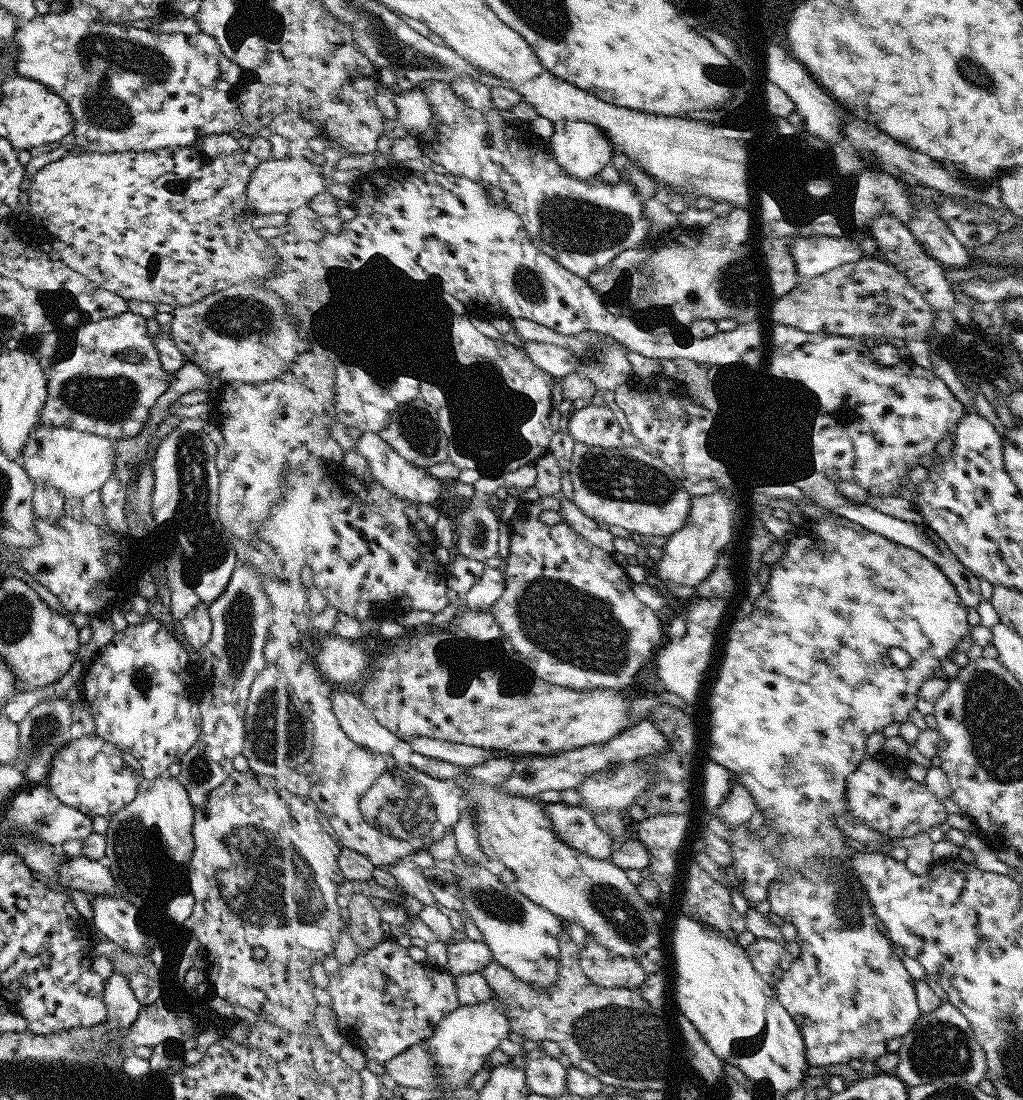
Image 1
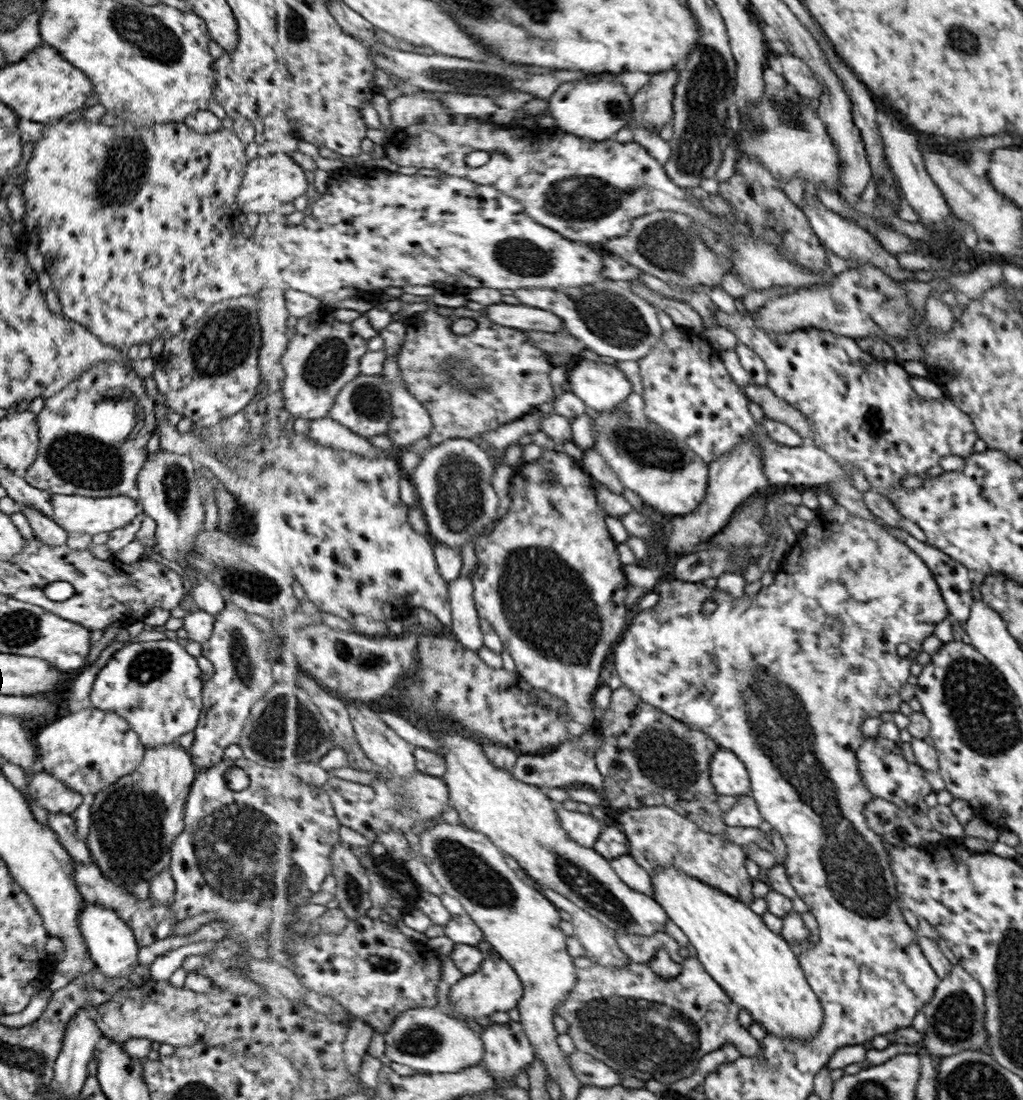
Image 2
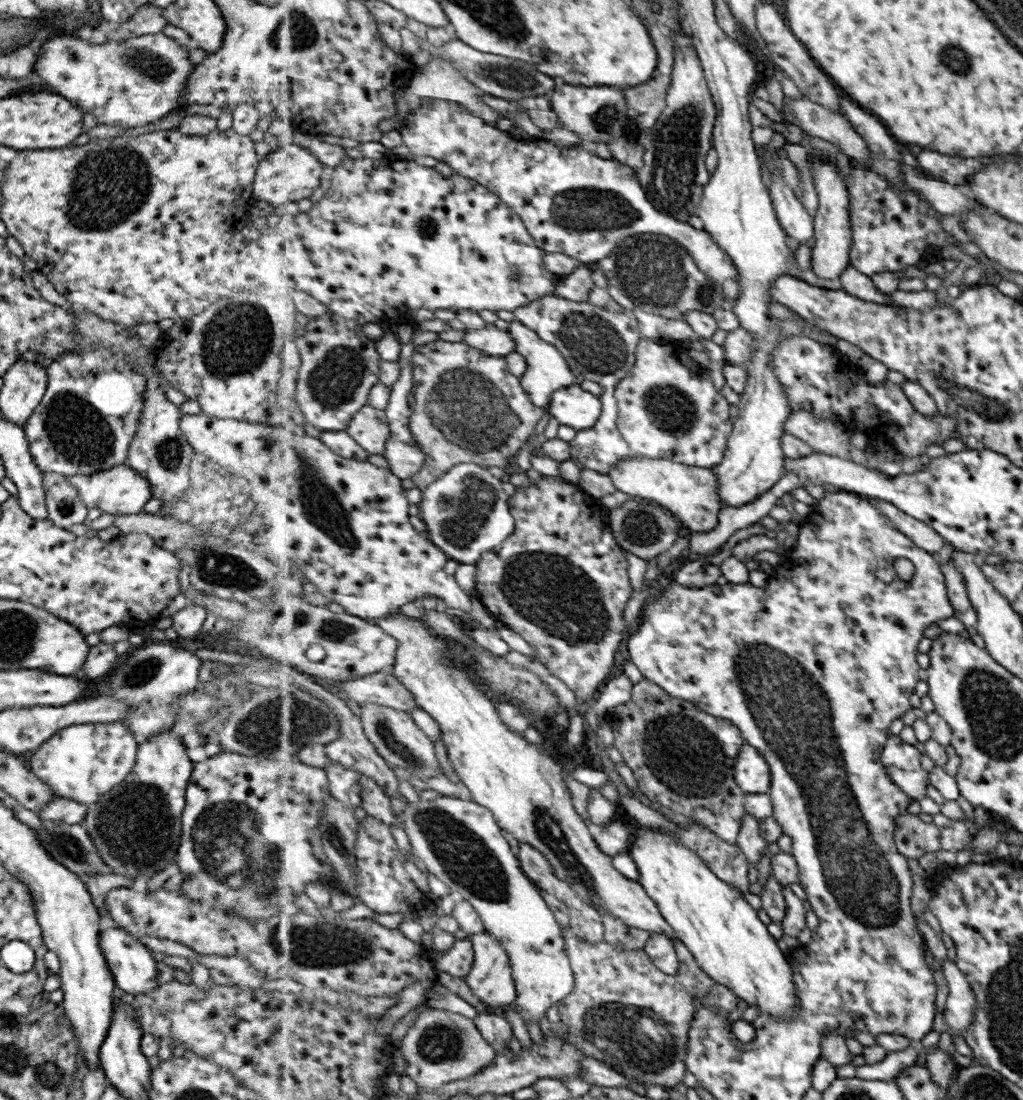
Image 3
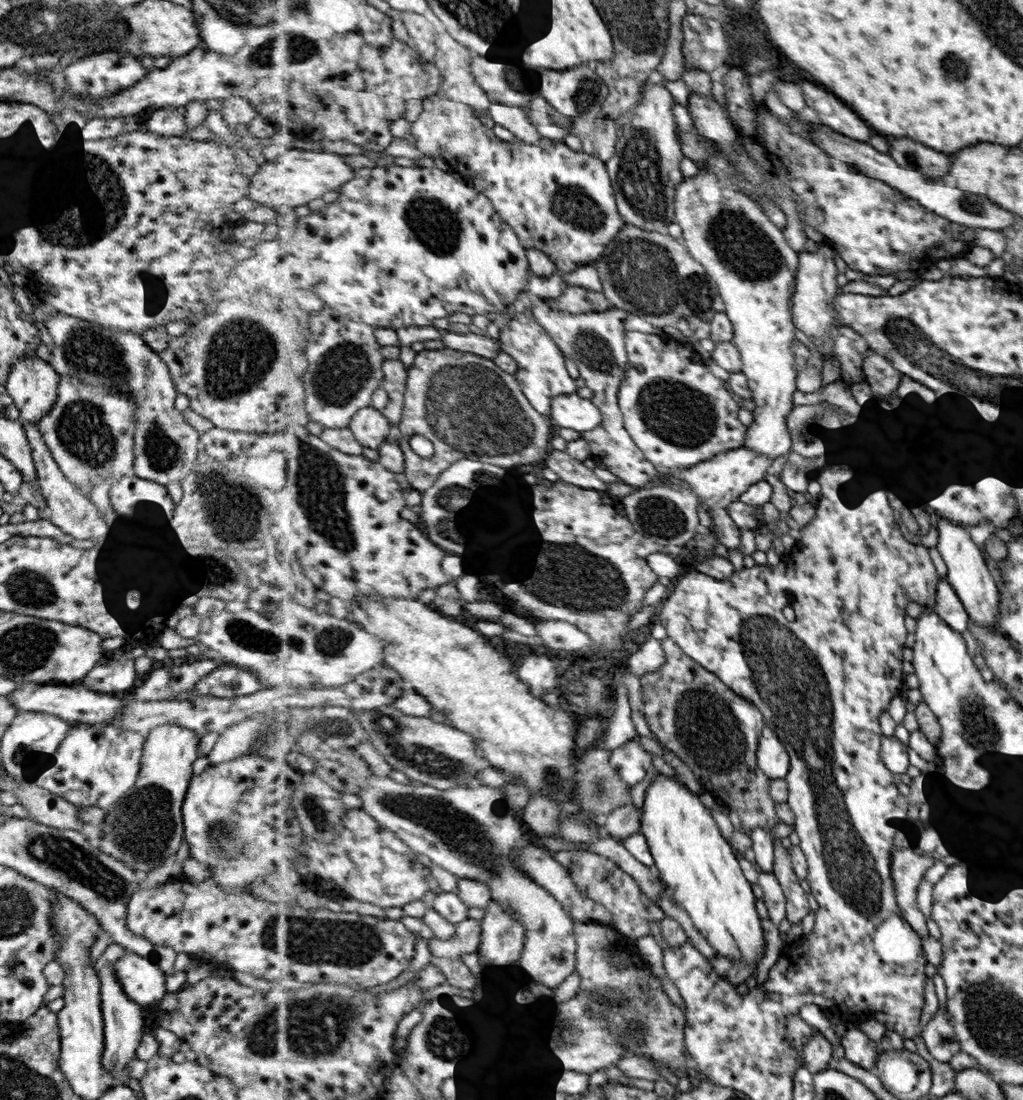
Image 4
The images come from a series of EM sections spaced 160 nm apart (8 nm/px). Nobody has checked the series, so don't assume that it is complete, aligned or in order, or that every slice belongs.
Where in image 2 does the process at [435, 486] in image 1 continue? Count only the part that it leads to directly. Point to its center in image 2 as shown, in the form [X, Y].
[327, 430]

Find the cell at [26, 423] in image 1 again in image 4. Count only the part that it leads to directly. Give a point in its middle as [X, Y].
[32, 385]

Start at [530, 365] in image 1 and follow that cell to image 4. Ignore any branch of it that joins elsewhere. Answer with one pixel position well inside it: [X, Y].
[471, 408]

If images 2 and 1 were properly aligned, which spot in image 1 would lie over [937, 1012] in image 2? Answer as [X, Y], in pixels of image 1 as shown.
[911, 1035]

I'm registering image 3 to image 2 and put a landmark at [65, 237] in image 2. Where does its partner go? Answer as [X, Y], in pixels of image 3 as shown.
[55, 240]

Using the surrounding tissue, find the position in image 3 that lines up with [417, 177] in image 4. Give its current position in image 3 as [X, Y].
[409, 172]

